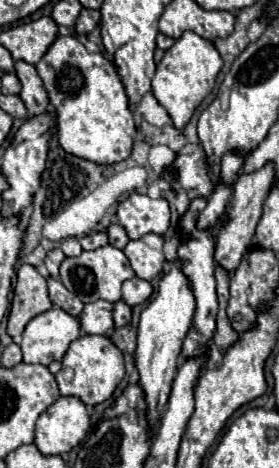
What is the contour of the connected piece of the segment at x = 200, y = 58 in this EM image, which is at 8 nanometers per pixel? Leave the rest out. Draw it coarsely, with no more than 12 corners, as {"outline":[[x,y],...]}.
{"outline":[[185,32],[157,64],[153,96],[185,128],[223,60]]}

